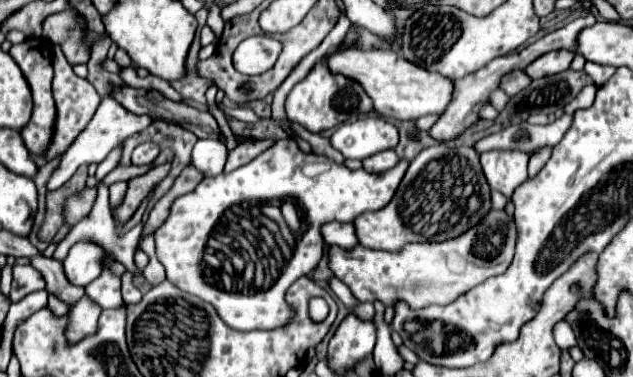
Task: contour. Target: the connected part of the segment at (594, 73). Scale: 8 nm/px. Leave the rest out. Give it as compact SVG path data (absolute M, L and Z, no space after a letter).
M585 63L583 71L595 81L595 85L603 85L613 73L615 73L615 67L609 67L609 65L597 65L597 63Z

